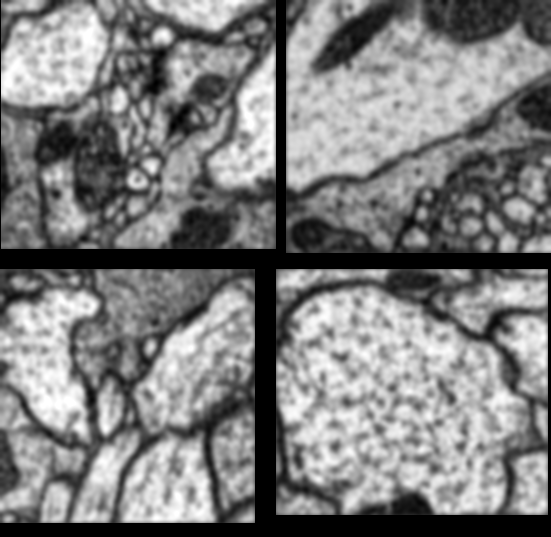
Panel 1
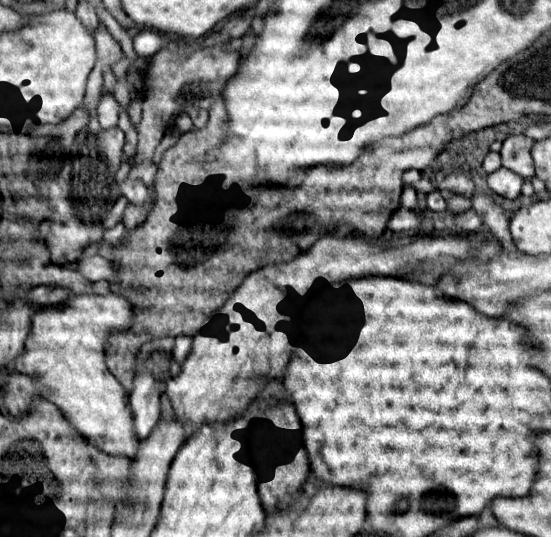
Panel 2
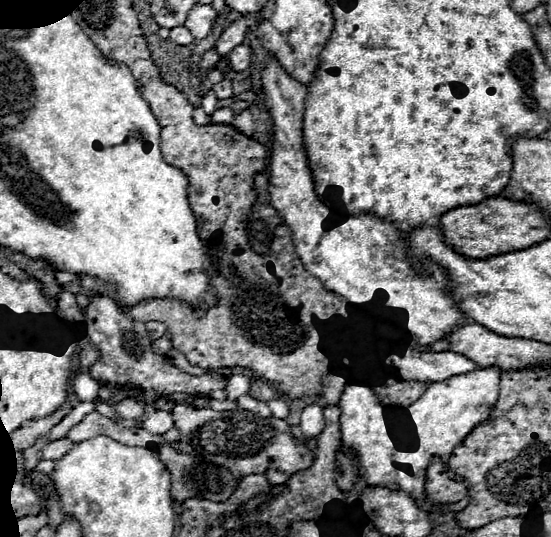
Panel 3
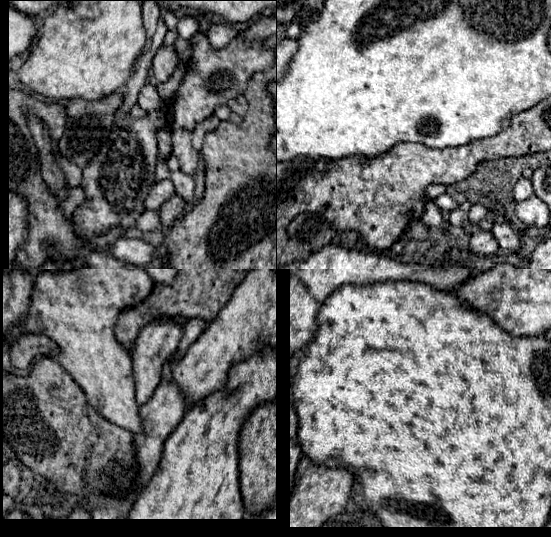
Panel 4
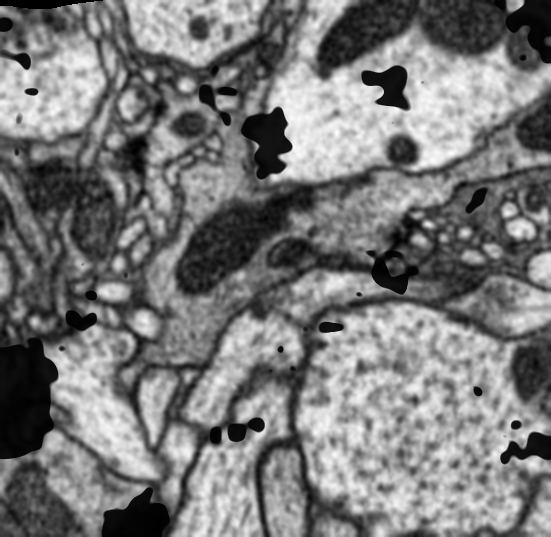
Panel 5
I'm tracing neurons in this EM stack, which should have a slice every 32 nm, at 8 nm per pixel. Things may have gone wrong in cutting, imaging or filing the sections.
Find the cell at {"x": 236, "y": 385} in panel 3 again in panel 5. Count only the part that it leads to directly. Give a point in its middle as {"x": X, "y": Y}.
{"x": 159, "y": 229}

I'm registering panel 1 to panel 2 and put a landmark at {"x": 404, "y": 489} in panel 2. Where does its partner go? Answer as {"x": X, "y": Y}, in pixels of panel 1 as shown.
{"x": 379, "y": 500}

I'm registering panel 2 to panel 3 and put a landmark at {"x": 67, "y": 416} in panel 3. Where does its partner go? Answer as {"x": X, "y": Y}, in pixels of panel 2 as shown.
{"x": 119, "y": 24}

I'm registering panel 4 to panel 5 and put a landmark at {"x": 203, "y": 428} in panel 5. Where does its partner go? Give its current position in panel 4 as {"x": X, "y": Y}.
{"x": 193, "y": 391}

